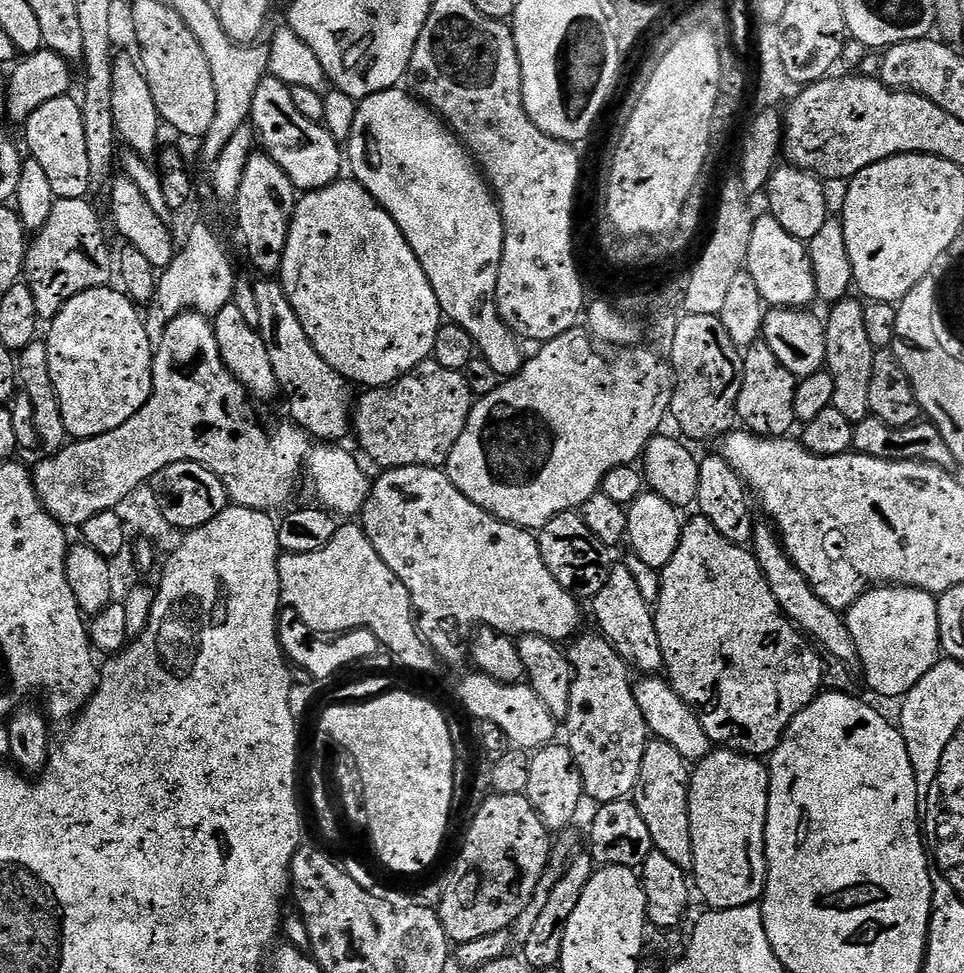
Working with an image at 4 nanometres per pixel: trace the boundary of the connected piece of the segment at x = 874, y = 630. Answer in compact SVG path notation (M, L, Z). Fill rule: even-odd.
M873 586L846 609L850 638L858 646L864 680L880 696L903 698L942 656L938 600L921 588Z

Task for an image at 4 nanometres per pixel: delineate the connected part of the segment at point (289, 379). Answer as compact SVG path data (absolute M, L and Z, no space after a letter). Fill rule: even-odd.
M260 278L254 284L254 298L258 298L258 322L259 334L262 342L266 342L266 351L270 353L270 366L274 366L276 383L279 391L284 392L288 399L288 408L292 411L291 419L295 427L304 429L309 437L320 442L340 442L344 435L349 435L350 421L354 416L354 392L349 381L337 374L328 363L314 350L312 343L306 338L306 330L302 330L302 322L298 322L298 314L290 306L286 298L286 290L282 287L279 279Z

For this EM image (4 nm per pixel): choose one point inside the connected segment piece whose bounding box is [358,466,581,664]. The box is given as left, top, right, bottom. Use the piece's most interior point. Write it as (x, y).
(463, 568)

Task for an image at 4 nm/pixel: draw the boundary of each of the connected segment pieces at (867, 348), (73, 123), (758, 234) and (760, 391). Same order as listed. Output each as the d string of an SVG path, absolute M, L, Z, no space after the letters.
M845 298L827 309L824 320L826 334L826 371L834 378L832 407L846 414L855 426L870 414L870 374L874 374L874 354L870 337L866 334L864 304L859 299Z
M66 95L54 98L54 102L46 102L46 106L38 106L23 125L28 152L36 159L35 167L46 173L57 200L82 200L92 192L80 100L72 99L71 95Z
M770 214L763 215L757 215L752 221L746 270L750 278L754 278L758 294L762 294L765 305L807 309L811 305L808 303L817 299L814 266L810 262L808 245L794 238L794 234L786 234L786 230L782 230L782 222Z
M762 342L743 349L740 361L740 393L736 403L736 419L747 431L755 436L787 437L798 421L794 414L794 396L798 377L790 374L778 357L770 351L770 346Z

